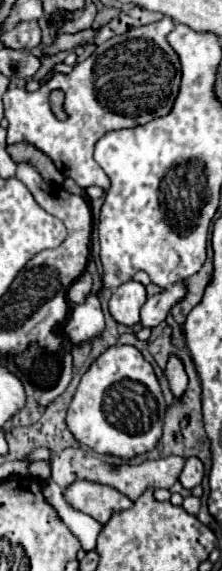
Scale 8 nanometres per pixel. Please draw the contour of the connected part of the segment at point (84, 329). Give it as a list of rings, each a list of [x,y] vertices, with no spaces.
[[[91,291],[85,297],[85,303],[71,309],[63,325],[63,335],[69,339],[71,345],[79,347],[83,343],[101,339],[105,331],[105,319],[99,309],[101,309],[99,291]]]

